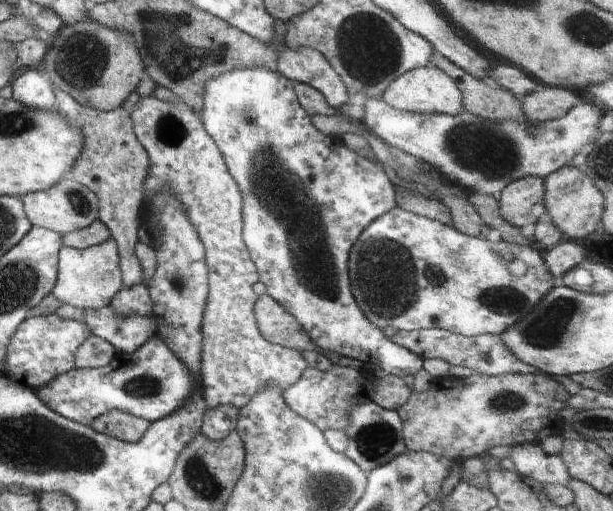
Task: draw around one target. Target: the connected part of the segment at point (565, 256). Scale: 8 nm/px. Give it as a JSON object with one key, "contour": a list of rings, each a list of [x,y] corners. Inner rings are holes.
{"contour":[[[563,238],[555,247],[548,248],[541,256],[549,273],[555,277],[555,283],[559,285],[563,275],[585,259],[585,249],[577,243],[571,243],[571,240],[566,243],[566,238]]]}

